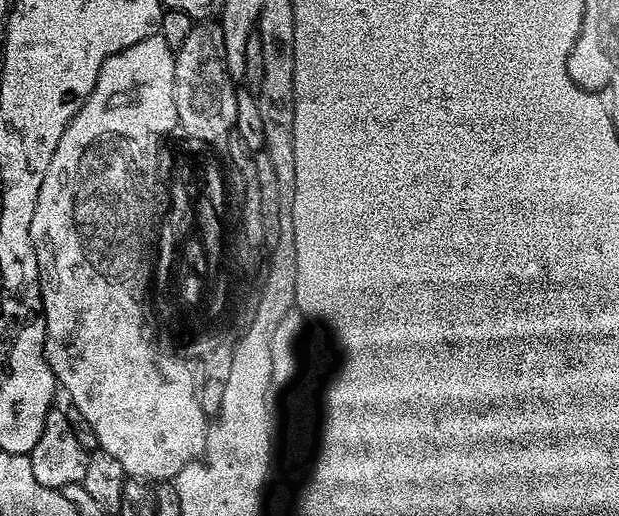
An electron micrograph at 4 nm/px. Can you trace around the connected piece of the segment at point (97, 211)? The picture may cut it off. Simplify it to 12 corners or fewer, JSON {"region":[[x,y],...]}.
{"region":[[175,50],[115,52],[43,176],[45,359],[97,446],[168,483],[205,450],[139,320],[133,198]]}

